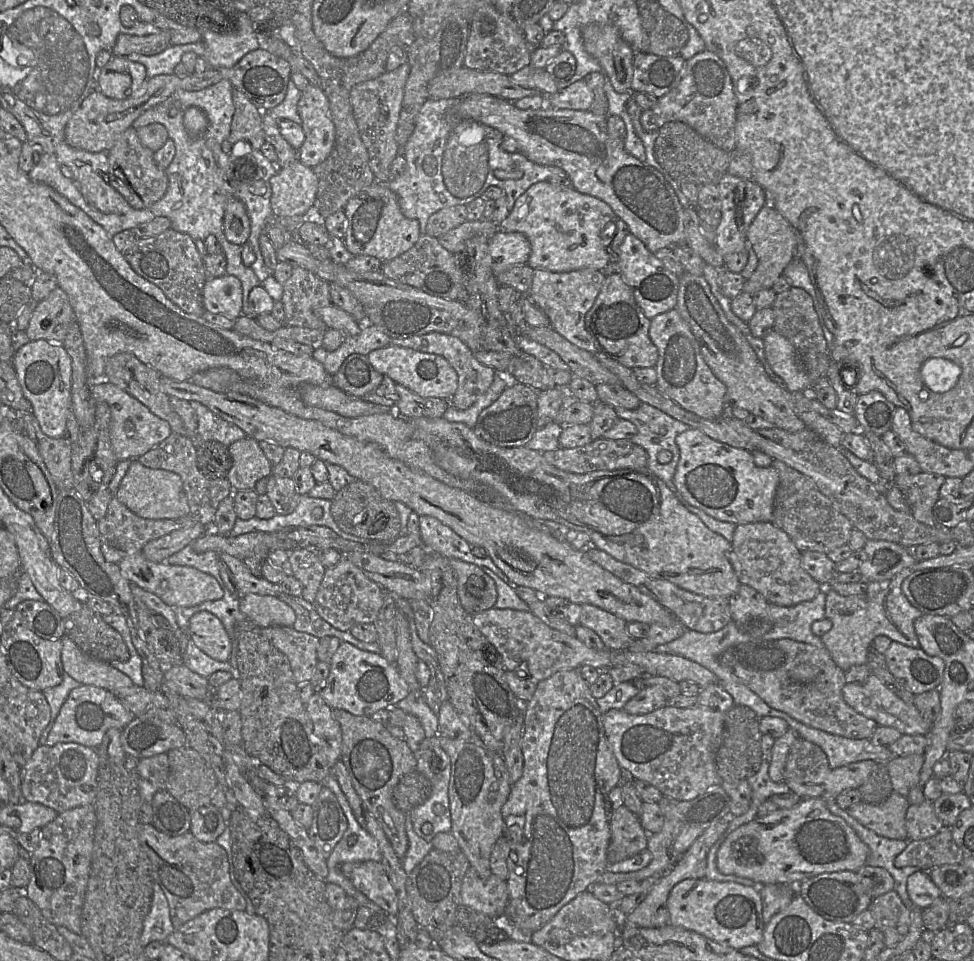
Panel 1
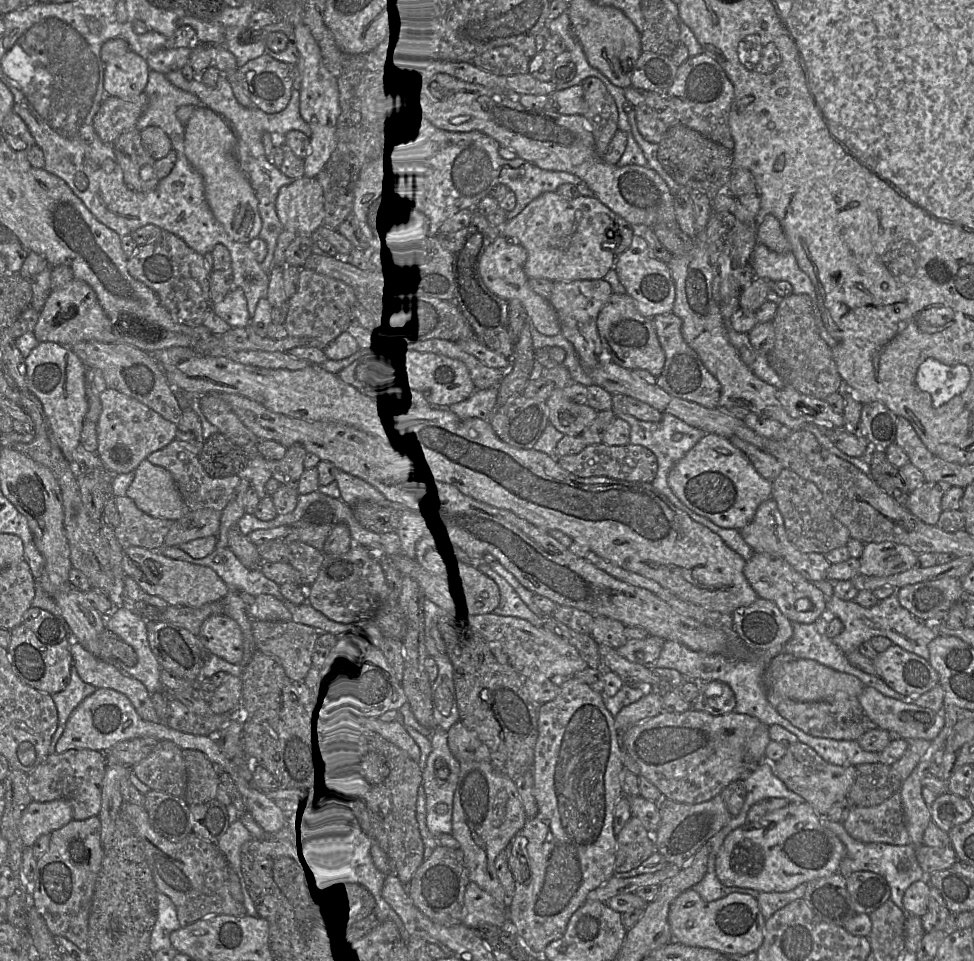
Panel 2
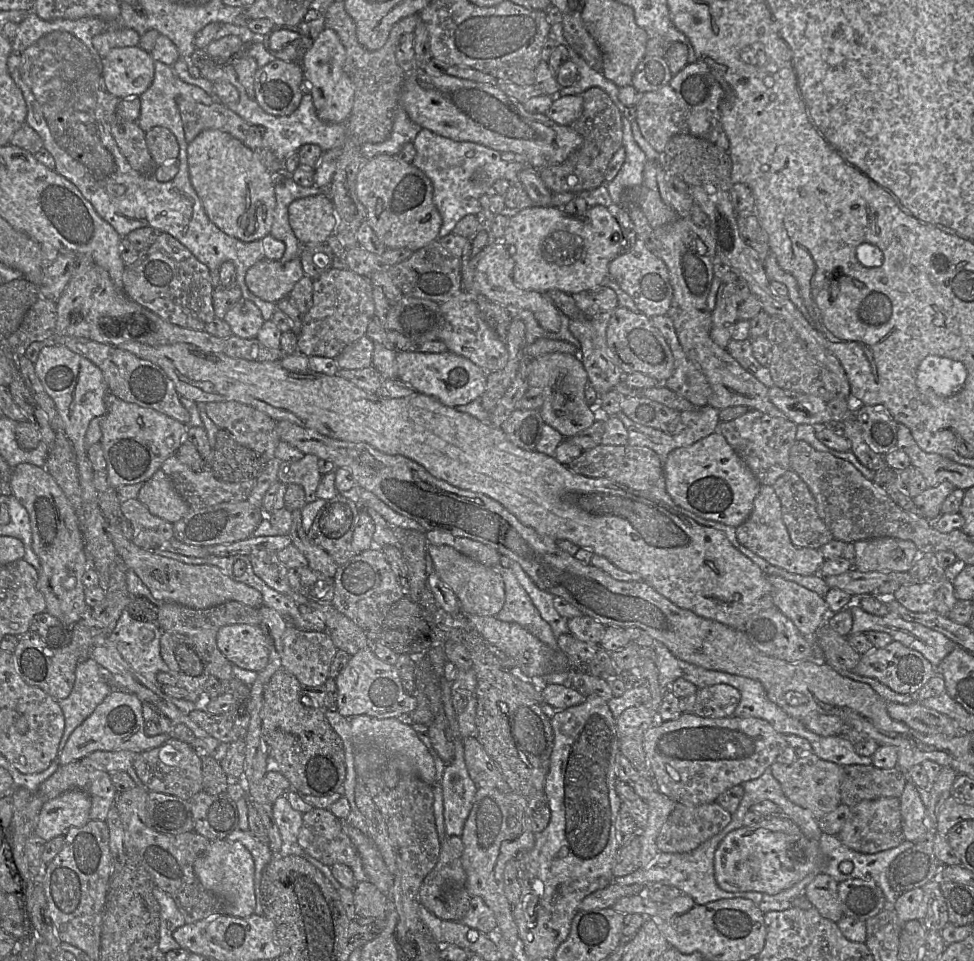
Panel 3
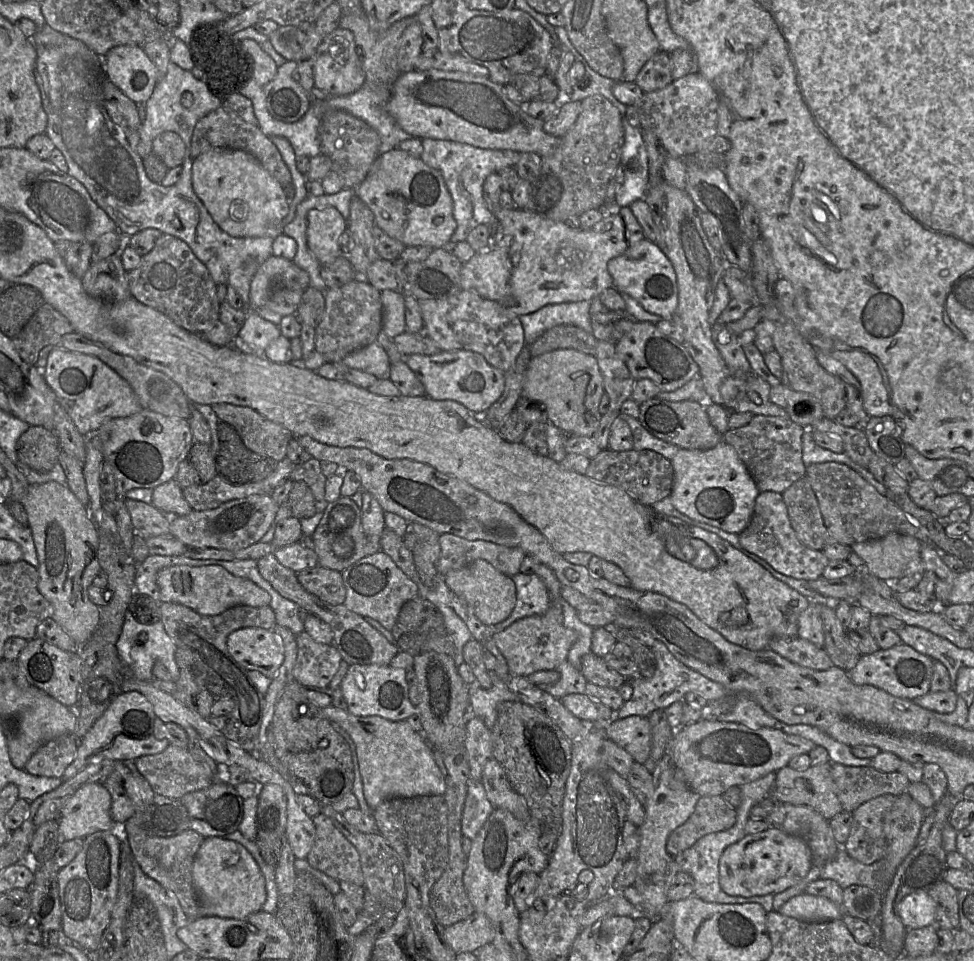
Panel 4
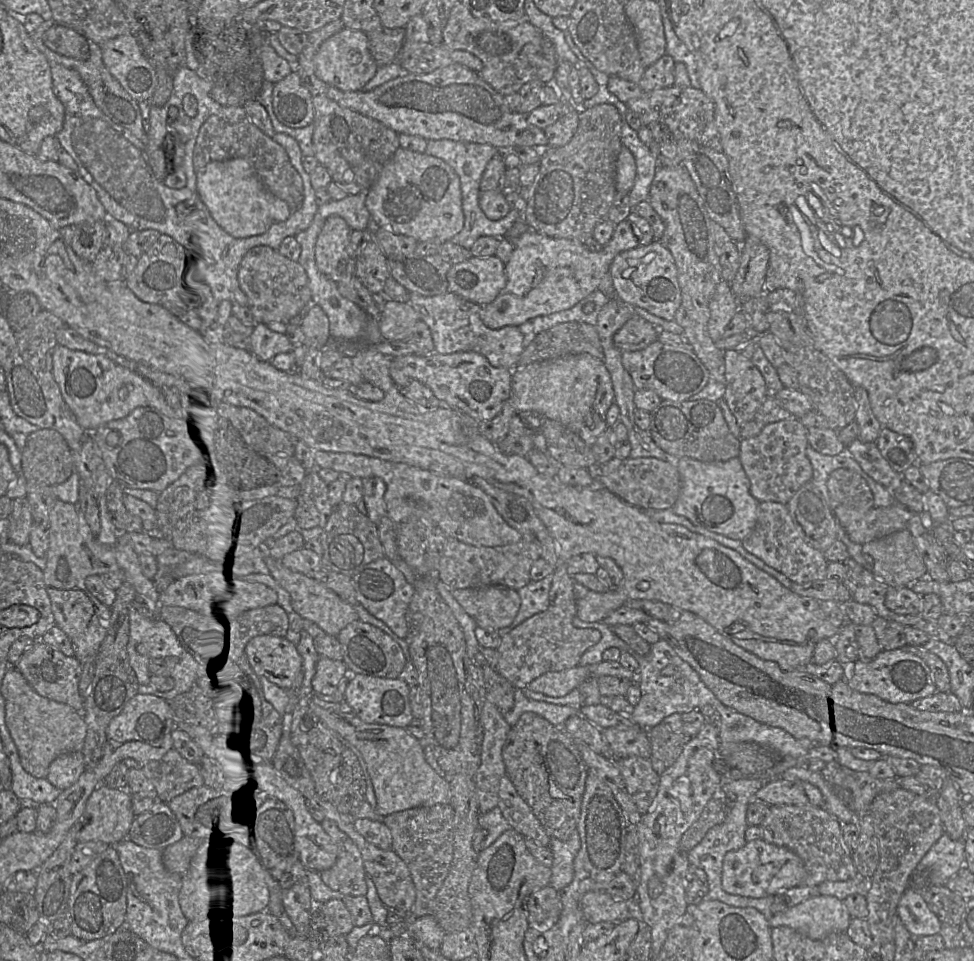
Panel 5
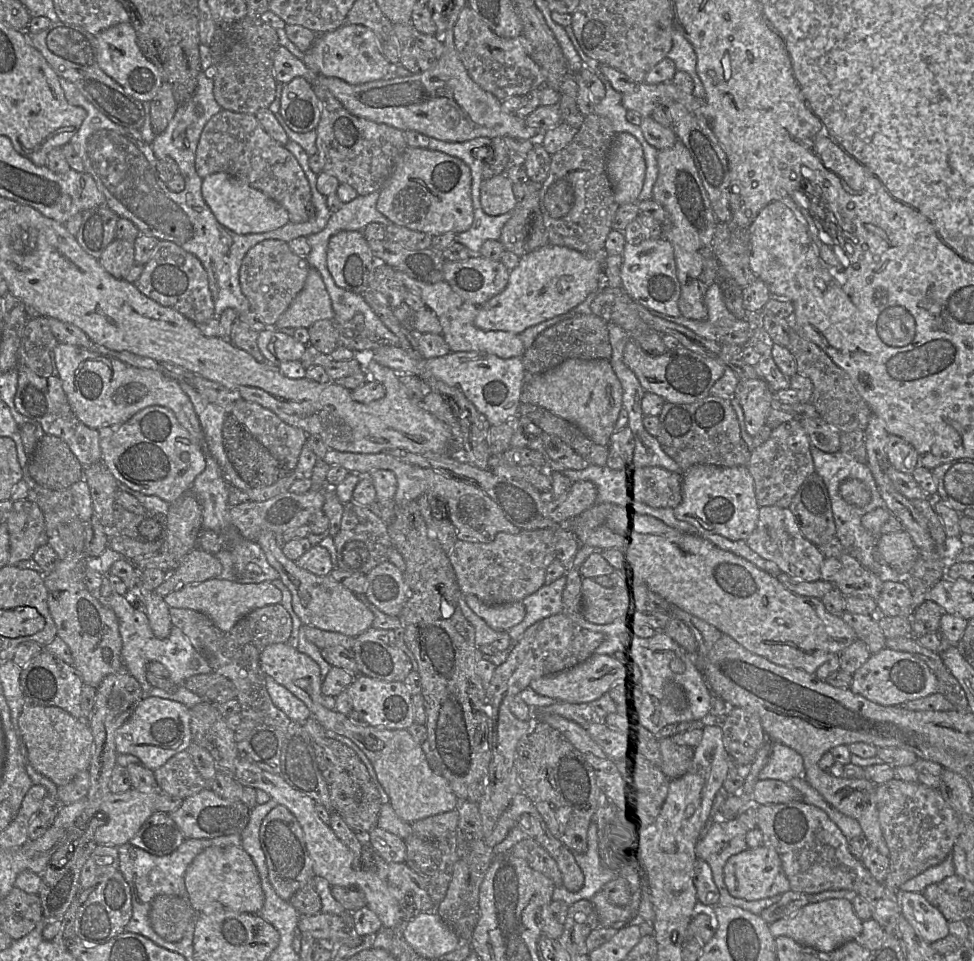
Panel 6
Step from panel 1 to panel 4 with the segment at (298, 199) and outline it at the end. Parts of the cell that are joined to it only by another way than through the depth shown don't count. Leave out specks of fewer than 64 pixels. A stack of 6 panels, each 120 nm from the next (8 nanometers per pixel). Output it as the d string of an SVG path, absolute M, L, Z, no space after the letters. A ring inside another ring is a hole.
M335 207L311 209L307 213L307 244L320 264L333 262L341 253L339 236L347 221Z

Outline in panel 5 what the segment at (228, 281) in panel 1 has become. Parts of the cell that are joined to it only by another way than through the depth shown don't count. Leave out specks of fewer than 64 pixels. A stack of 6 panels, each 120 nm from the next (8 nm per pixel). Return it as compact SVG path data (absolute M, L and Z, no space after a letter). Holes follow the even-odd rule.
M266 324L253 326L251 352L260 360L271 362L277 354L292 352L294 347L285 334L272 331Z

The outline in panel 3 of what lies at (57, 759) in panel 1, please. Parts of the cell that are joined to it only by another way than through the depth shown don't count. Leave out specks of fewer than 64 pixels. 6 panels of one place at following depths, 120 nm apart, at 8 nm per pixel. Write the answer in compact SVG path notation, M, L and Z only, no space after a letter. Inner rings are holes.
M82 760L60 765L39 786L35 794L51 800L73 790L83 791L89 795L91 799L90 820L105 821L118 795L109 773L86 766Z

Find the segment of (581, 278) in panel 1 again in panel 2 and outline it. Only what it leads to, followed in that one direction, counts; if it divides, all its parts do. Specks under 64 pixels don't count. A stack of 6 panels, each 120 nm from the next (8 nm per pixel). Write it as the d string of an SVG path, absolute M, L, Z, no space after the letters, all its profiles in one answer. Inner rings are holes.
M604 279L553 282L549 303L554 307L560 323L560 333L572 343L583 367L595 368L612 361L603 347L597 329L597 317L608 302L613 290Z

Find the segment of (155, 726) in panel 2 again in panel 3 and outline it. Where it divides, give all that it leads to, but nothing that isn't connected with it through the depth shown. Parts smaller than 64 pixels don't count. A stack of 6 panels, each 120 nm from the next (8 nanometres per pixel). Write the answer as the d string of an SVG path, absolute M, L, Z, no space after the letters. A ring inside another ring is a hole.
M113 690L95 708L91 715L71 733L66 745L59 754L59 765L82 760L96 751L128 750L140 754L157 748L170 739L173 739L173 737L169 733L148 736L145 733L142 701L135 694L128 691Z

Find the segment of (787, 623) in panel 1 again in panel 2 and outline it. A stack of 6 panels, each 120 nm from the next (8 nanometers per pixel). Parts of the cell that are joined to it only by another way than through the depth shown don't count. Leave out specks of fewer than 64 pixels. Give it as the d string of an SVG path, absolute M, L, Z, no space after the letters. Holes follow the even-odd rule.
M822 615L817 620L809 624L792 622L793 634L782 646L782 652L791 654L795 659L815 660L839 672L857 677L865 686L873 687L885 696L904 702L910 701L909 698L906 698L904 695L901 695L888 686L879 676L865 673L851 665L846 659L845 653L826 635L828 619L828 615Z

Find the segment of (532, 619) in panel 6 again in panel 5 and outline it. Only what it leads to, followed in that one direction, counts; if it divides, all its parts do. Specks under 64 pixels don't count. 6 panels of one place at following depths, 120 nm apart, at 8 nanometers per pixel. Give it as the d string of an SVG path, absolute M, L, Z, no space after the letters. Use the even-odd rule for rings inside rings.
M553 574L542 580L531 580L527 585L518 590L521 606L514 621L507 627L497 631L499 636L504 636L526 619L547 610L549 607L549 592L553 581Z

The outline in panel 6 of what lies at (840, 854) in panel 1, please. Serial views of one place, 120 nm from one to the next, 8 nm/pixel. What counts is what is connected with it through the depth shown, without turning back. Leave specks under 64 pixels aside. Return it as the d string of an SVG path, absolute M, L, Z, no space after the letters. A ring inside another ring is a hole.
M766 844L731 856L724 866L724 882L731 896L746 901L766 899L791 891L778 853Z

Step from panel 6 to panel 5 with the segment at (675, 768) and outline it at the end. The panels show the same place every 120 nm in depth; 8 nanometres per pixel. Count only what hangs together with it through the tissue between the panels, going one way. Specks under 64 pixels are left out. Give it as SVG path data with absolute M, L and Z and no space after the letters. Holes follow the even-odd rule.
M663 723L647 730L651 745L649 757L653 769L661 775L681 755L686 737L680 732L672 732Z

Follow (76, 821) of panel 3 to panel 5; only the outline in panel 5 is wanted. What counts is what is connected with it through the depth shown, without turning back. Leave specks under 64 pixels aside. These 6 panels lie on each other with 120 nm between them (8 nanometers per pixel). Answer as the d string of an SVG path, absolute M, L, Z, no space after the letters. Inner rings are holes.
M100 784L87 800L84 818L86 824L78 833L79 842L101 841L108 845L128 838L135 819L132 794Z

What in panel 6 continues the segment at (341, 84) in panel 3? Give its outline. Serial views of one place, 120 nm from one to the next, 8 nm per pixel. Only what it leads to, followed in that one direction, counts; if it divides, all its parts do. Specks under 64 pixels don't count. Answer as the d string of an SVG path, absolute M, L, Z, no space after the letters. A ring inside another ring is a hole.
M345 23L331 32L318 35L308 51L314 56L320 75L335 77L353 85L384 79L392 67L373 31L357 24Z

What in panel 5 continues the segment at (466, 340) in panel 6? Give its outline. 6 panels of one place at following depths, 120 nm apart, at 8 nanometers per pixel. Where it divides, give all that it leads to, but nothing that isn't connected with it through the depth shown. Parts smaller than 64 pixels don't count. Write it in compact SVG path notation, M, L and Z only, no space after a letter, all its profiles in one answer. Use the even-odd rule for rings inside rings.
M451 291L435 296L410 293L409 303L429 327L435 352L451 354L474 351L485 356L495 367L513 369L519 364L524 346L523 334L518 326L510 325L498 329L487 327L480 318L481 306Z

